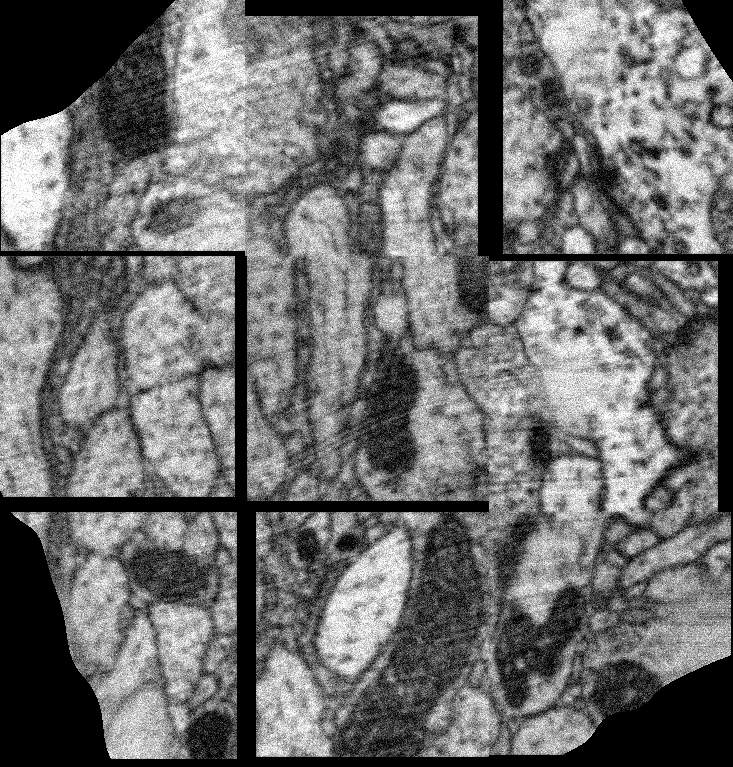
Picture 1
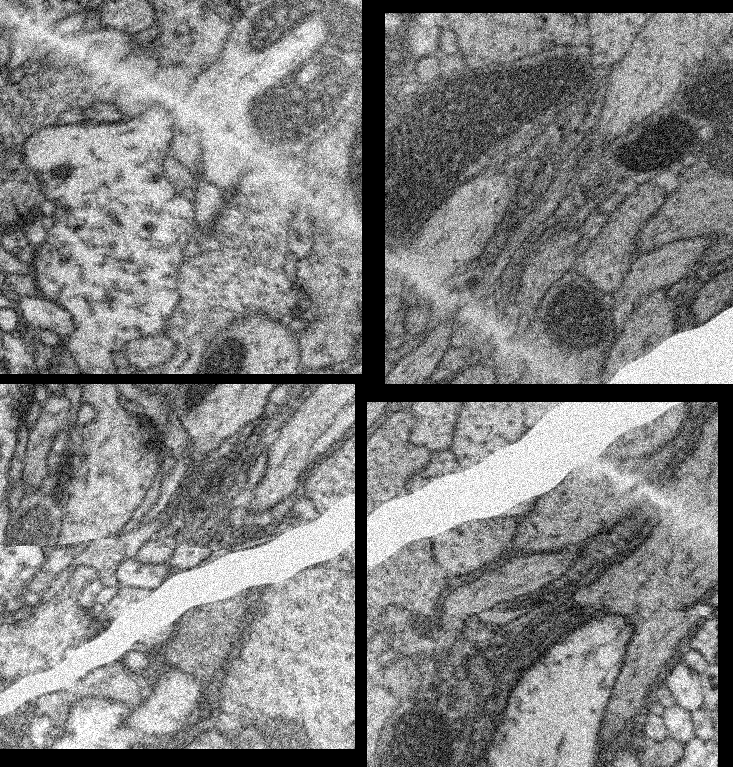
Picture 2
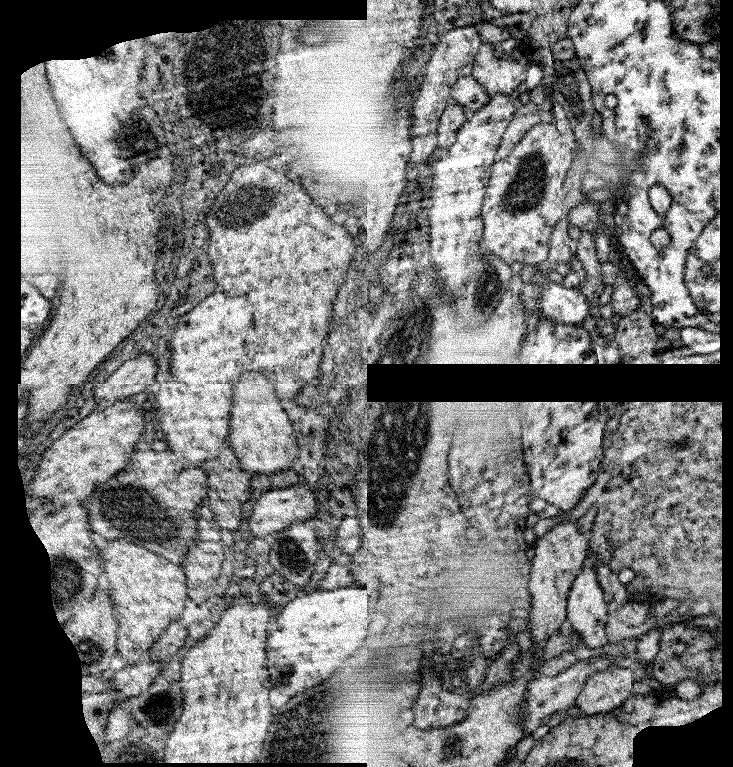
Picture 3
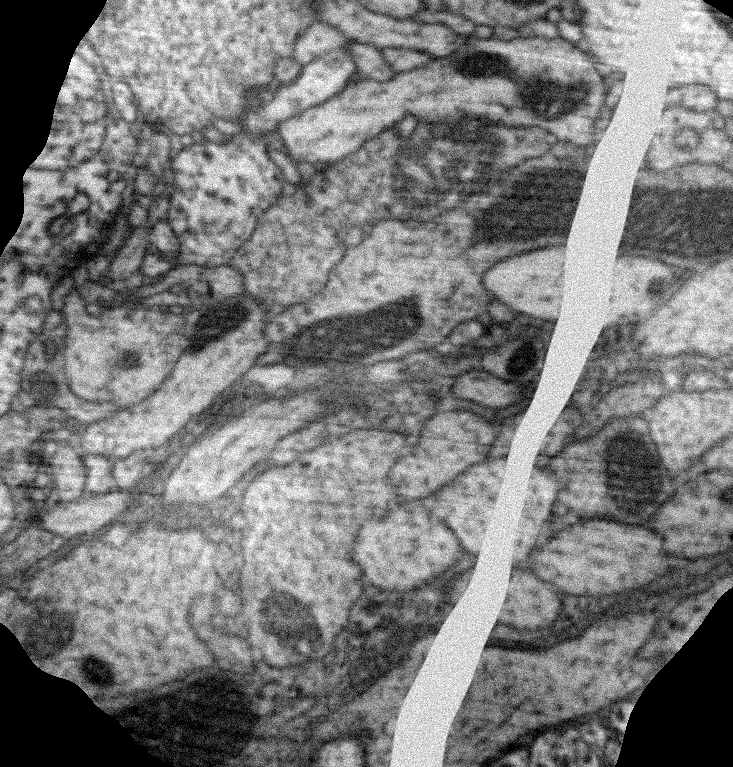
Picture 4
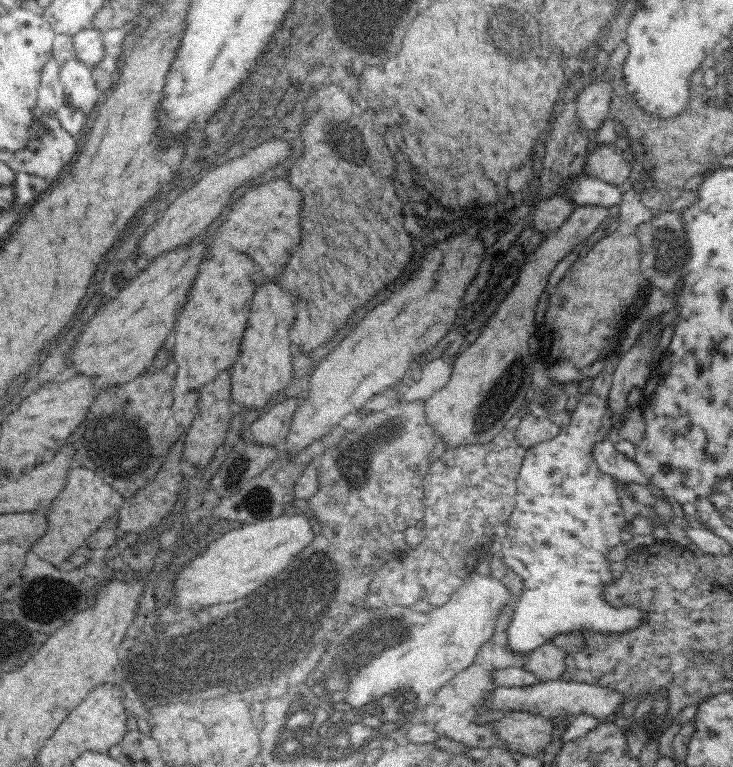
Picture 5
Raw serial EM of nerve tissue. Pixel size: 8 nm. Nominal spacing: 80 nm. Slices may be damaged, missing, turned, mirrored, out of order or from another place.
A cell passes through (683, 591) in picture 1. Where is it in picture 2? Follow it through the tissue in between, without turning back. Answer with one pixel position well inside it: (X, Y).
(126, 10)

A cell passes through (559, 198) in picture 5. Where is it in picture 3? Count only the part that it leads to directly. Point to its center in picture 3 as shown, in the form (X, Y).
(453, 116)

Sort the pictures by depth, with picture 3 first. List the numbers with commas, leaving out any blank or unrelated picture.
3, 4, 1, 5, 2

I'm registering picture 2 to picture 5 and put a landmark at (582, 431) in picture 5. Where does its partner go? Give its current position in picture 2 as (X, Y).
(105, 353)

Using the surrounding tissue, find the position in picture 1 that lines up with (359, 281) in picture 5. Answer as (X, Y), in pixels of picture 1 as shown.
(281, 290)

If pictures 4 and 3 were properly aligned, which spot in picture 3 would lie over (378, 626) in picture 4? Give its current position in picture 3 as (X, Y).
(193, 273)

